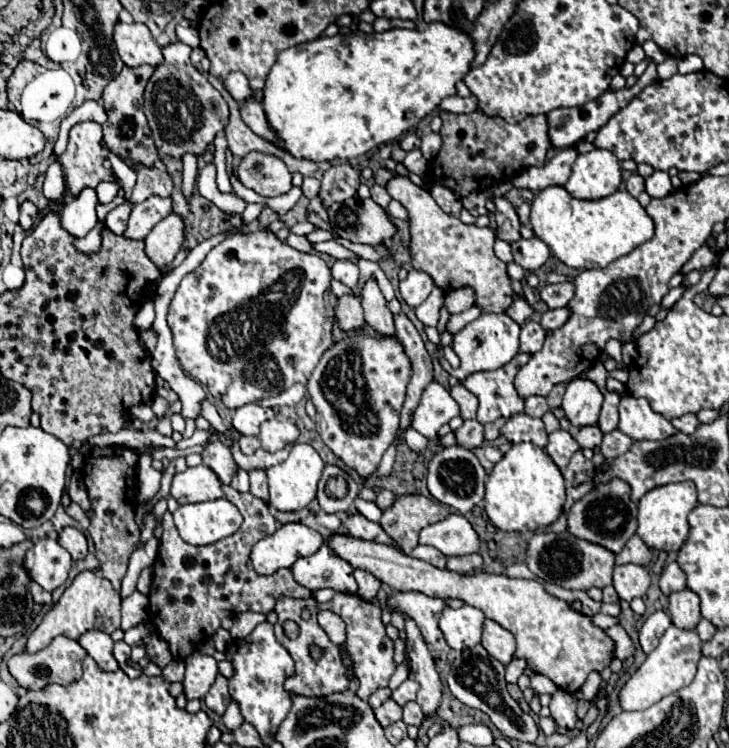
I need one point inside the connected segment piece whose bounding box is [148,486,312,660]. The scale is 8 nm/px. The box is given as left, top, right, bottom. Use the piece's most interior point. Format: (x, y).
(194, 588)

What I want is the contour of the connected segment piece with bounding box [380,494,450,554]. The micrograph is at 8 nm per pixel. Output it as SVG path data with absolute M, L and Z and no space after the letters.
M412 494L398 498L392 504L392 508L388 508L382 514L380 526L404 554L410 554L412 548L418 544L418 532L424 526L440 522L448 516L450 516L448 506L426 496Z

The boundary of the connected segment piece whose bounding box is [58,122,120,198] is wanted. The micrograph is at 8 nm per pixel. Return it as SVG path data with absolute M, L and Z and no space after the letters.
M82 122L76 124L70 130L70 140L68 140L68 148L62 156L58 156L58 162L64 170L66 176L66 186L72 192L72 196L76 198L84 188L94 188L100 182L120 182L118 176L114 174L112 168L104 166L104 156L102 156L102 126L96 122Z

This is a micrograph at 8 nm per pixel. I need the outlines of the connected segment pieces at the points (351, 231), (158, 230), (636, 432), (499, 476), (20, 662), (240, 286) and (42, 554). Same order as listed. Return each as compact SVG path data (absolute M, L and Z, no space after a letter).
M354 196L348 202L332 204L328 208L328 214L336 234L354 244L382 246L388 240L392 240L398 232L388 212L382 206L378 206L372 198L362 200Z
M170 214L164 220L160 220L150 234L144 238L146 244L146 254L160 266L160 270L174 260L178 250L182 248L184 242L184 222L180 220L178 214Z
M624 394L618 404L622 430L632 440L664 440L676 432L676 428L662 414L654 412L646 398L632 398Z
M514 444L504 458L492 468L486 482L486 514L492 524L504 532L526 532L544 530L556 522L566 500L564 478L558 466L548 458L548 454L532 444Z
M56 636L48 648L44 648L36 654L22 652L22 654L12 656L8 660L8 670L16 678L16 682L26 690L40 690L52 682L66 686L70 682L76 682L82 676L82 660L84 658L86 658L86 650L76 640L66 638L66 636Z
M270 230L266 232L252 232L252 234L236 234L226 238L224 242L220 242L218 246L214 246L208 256L200 262L200 266L186 274L176 290L176 296L172 300L170 312L168 312L168 326L172 330L174 336L174 348L176 348L176 356L182 364L182 368L200 384L204 384L208 388L208 392L214 398L220 398L222 404L226 408L240 408L244 404L256 402L260 398L268 398L268 396L276 396L282 390L290 388L296 382L306 384L312 370L316 368L316 364L320 362L322 354L330 348L330 336L332 336L332 306L336 306L336 296L330 292L330 270L326 266L326 262L322 258L318 258L316 254L304 254L298 252L294 248L290 248L286 242L278 240Z
M44 538L26 552L24 568L36 584L52 592L68 580L72 558L56 540Z

